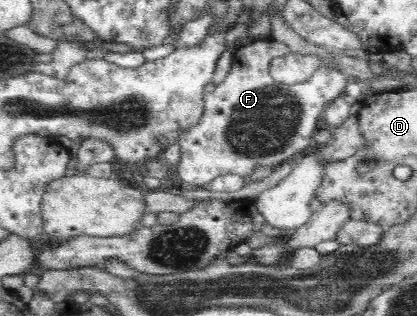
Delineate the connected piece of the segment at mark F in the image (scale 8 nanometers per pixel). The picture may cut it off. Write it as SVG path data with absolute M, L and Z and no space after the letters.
M266 37L262 40L257 40L251 44L248 44L245 47L239 48L233 54L231 69L226 75L225 79L218 84L215 84L215 89L211 91L204 99L205 109L202 113L202 116L199 118L199 121L188 130L180 133L180 138L178 139L179 144L181 144L181 159L177 165L177 177L178 183L182 186L192 187L202 187L205 183L209 181L213 181L216 177L225 175L225 174L237 174L243 177L247 175L251 175L257 169L262 168L263 166L267 168L275 169L277 166L281 165L285 159L298 158L300 156L300 152L303 149L307 149L310 145L313 145L312 137L316 134L320 122L320 119L324 115L325 109L340 96L346 94L345 87L347 87L347 83L349 81L345 78L345 74L340 72L339 70L335 70L333 68L327 68L327 66L318 67L313 75L307 80L303 81L303 83L295 83L293 85L284 85L278 84L276 81L270 77L268 73L268 65L272 59L276 57L281 57L285 54L286 48L283 43L276 41L272 37Z

